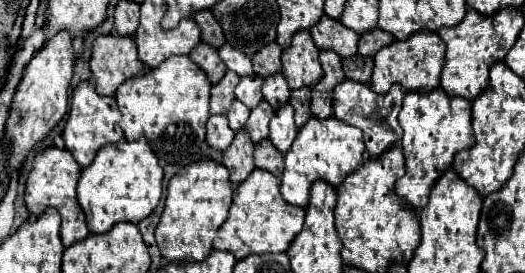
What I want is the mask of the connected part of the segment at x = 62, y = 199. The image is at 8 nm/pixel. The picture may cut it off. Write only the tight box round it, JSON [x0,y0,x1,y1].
[26,146,90,246]

